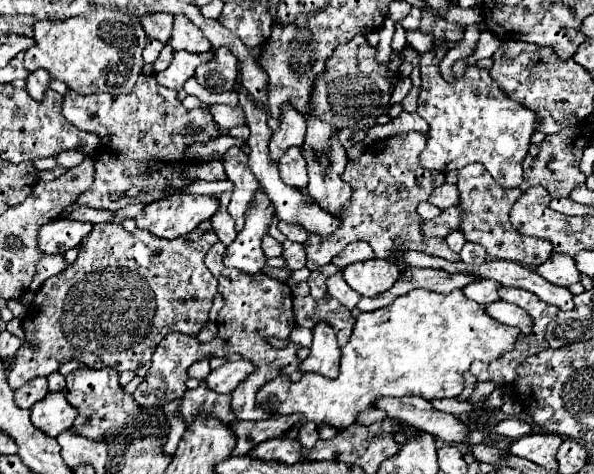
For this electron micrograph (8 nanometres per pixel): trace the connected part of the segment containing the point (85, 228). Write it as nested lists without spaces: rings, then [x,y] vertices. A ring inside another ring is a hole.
[[[53,219],[39,231],[39,247],[43,247],[47,255],[63,255],[67,249],[77,247],[91,229],[93,225],[89,221]]]

